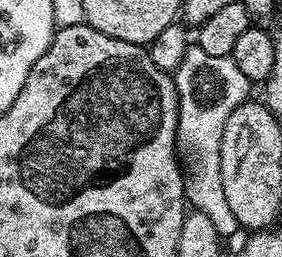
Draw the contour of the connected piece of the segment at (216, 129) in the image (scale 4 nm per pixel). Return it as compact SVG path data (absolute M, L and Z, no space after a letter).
M194 43L187 47L184 59L174 70L173 76L179 97L178 136L193 155L193 173L186 180L185 197L194 210L208 215L219 237L227 239L240 232L241 226L230 210L221 182L220 147L223 127L233 109L250 98L251 82L238 70L237 63L231 57L206 54Z

